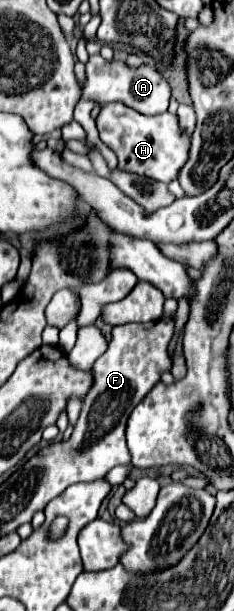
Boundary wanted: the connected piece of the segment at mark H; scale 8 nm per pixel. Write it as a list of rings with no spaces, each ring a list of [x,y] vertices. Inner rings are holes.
[[[107,103],[97,117],[97,129],[101,141],[115,151],[121,171],[171,183],[189,159],[191,137],[179,127],[179,117],[169,111],[159,115],[143,115],[123,103]]]

